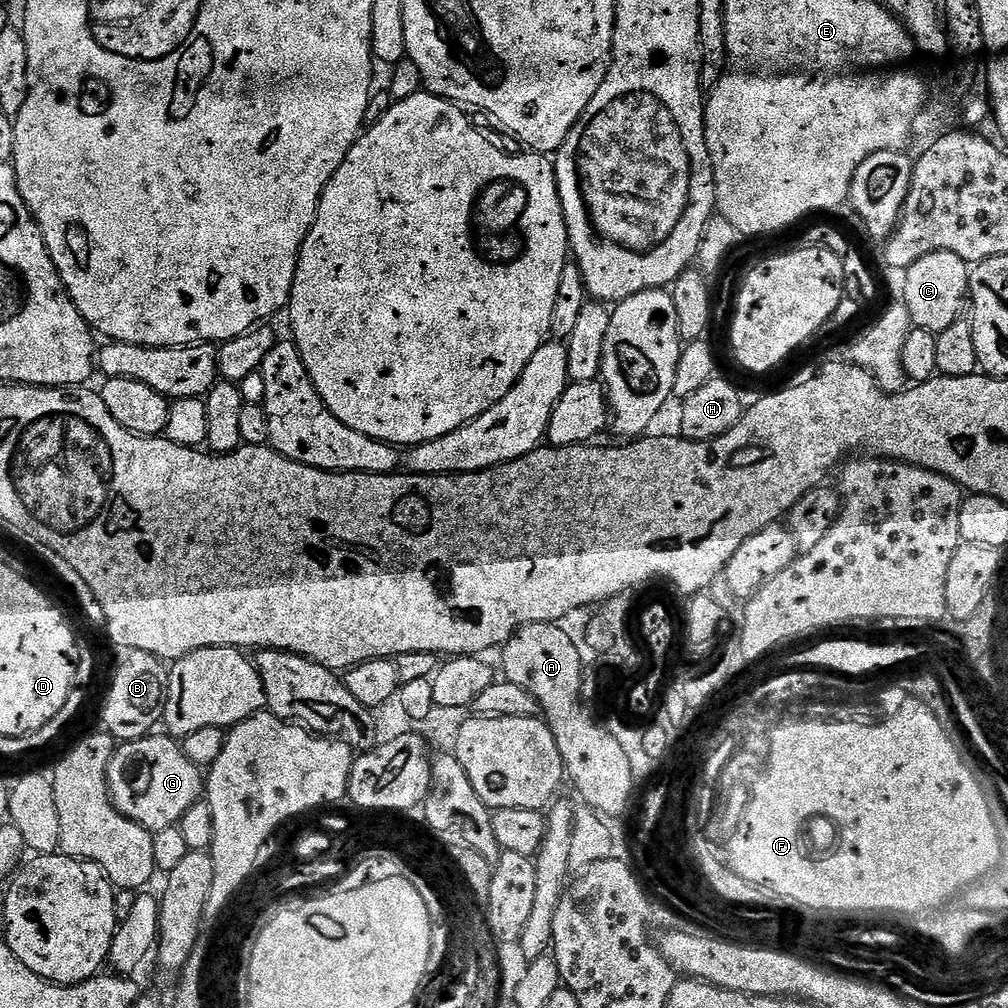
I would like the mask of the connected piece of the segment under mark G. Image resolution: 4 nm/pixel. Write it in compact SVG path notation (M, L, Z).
M167 734L156 735L121 743L108 767L112 804L150 833L177 827L182 814L186 814L186 810L199 802L206 792L205 773L186 758L183 747Z

